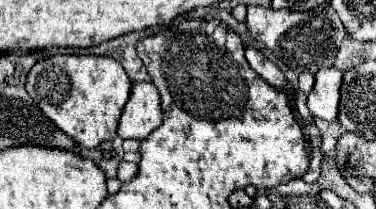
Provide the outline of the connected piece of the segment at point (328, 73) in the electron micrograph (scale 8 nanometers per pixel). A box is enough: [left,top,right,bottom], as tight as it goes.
[308,67,342,119]

